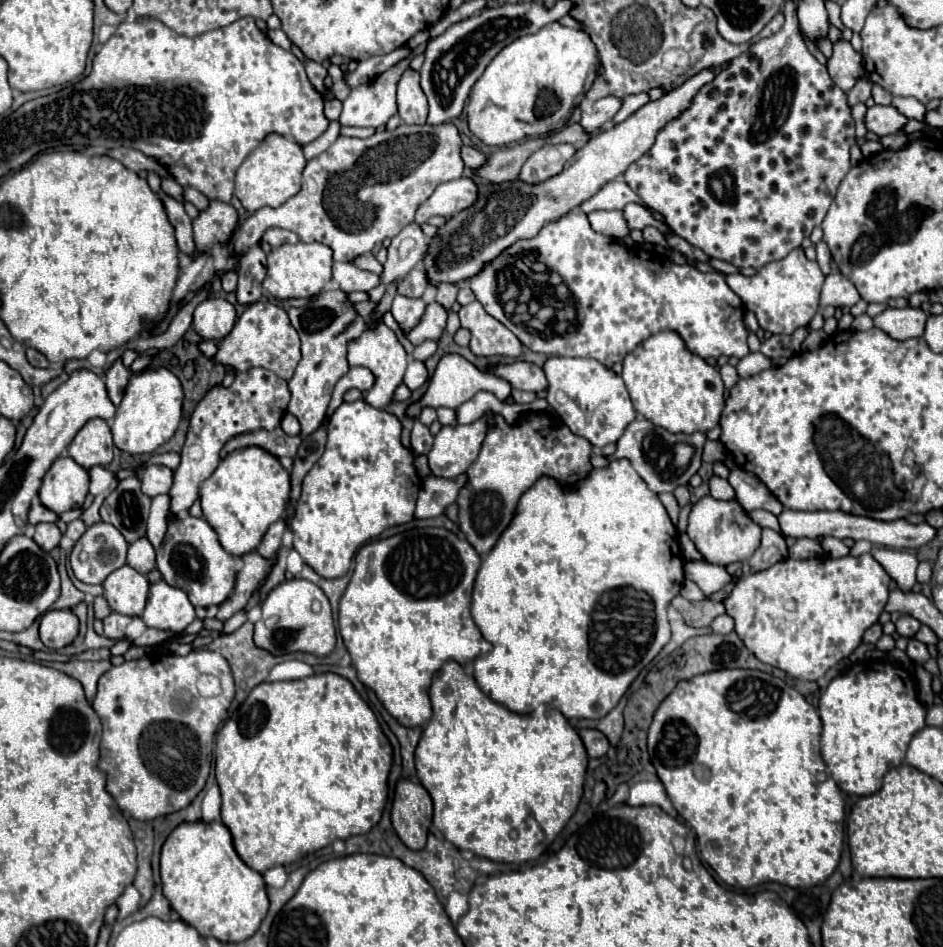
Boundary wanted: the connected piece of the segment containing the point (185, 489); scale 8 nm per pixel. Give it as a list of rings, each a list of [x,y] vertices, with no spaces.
[[[250,368],[246,372],[238,372],[228,388],[218,384],[206,392],[206,396],[198,402],[198,406],[192,412],[186,442],[180,450],[180,466],[174,470],[174,484],[168,492],[170,496],[168,522],[174,522],[180,514],[186,514],[198,500],[198,488],[204,480],[210,478],[210,474],[218,466],[222,446],[238,434],[256,432],[260,428],[274,430],[280,424],[282,416],[286,414],[288,400],[290,390],[286,380],[282,380],[280,376],[276,376],[266,368]]]

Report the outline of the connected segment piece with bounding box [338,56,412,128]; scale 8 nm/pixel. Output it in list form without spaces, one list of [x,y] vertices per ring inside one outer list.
[[[410,58],[400,60],[386,72],[382,72],[378,78],[374,78],[368,84],[362,84],[350,92],[350,96],[344,100],[342,114],[338,122],[342,126],[384,126],[388,118],[398,114],[396,106],[396,82],[400,74],[404,72],[406,64],[410,64]]]

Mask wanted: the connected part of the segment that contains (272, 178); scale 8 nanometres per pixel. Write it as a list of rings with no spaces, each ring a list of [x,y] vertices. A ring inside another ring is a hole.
[[[270,134],[236,170],[236,190],[234,194],[242,202],[244,210],[256,212],[264,206],[282,206],[288,198],[300,192],[302,170],[306,166],[306,158],[302,148],[280,134]]]

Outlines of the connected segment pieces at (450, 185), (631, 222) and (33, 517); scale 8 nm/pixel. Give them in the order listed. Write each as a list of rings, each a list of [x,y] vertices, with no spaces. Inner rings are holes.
[[[458,178],[450,180],[446,184],[440,184],[432,196],[418,206],[416,224],[424,224],[432,216],[444,216],[450,218],[456,212],[468,208],[476,200],[476,184],[470,178]]]
[[[626,204],[622,212],[630,230],[644,230],[646,226],[656,226],[660,232],[668,232],[668,226],[664,222],[654,220],[652,214],[640,204]]]
[[[38,498],[32,500],[32,506],[30,506],[30,510],[28,510],[28,524],[36,526],[36,524],[40,524],[40,522],[56,522],[56,520],[58,520],[58,516],[56,516],[52,510],[44,508]]]

